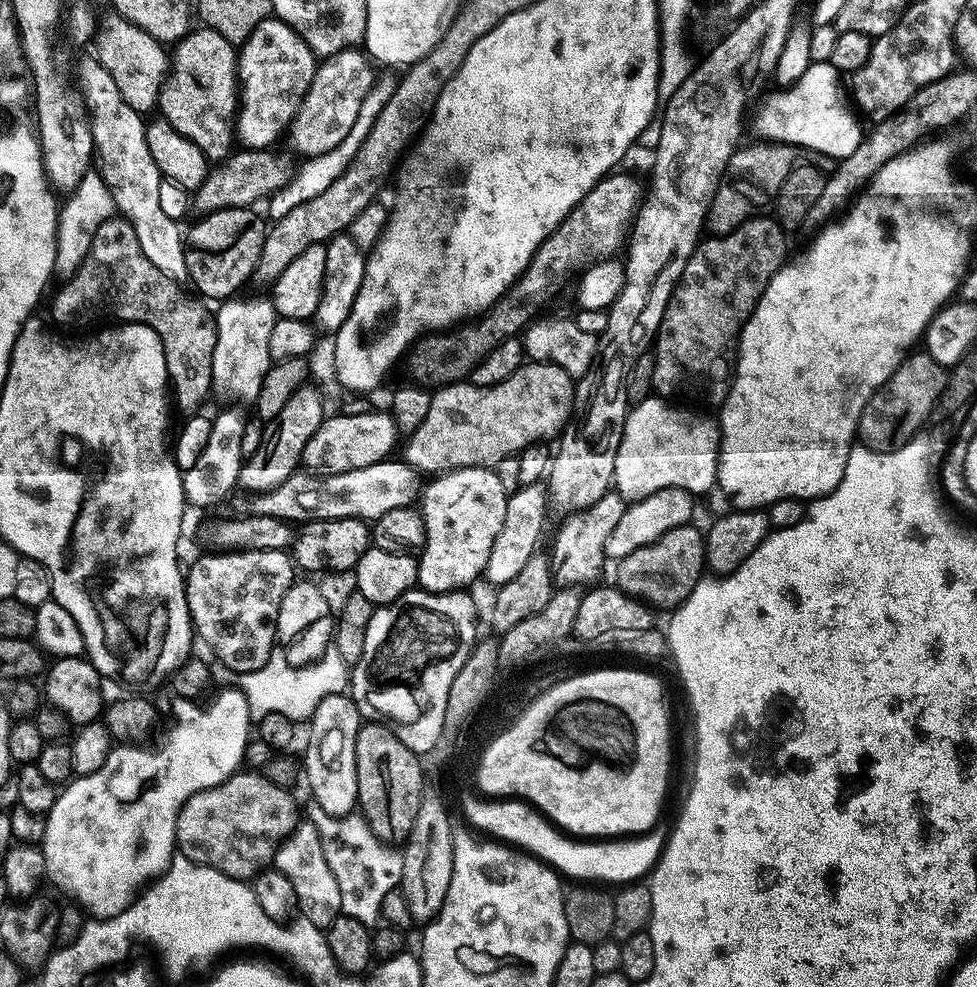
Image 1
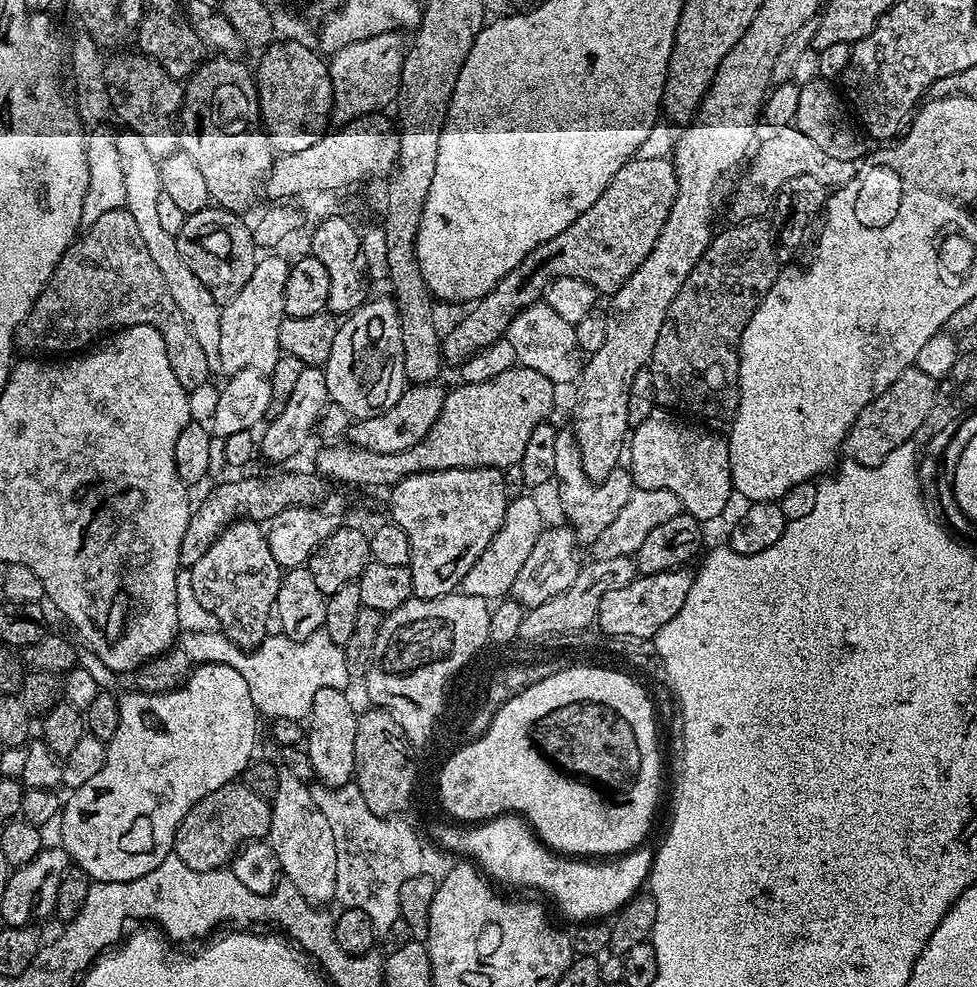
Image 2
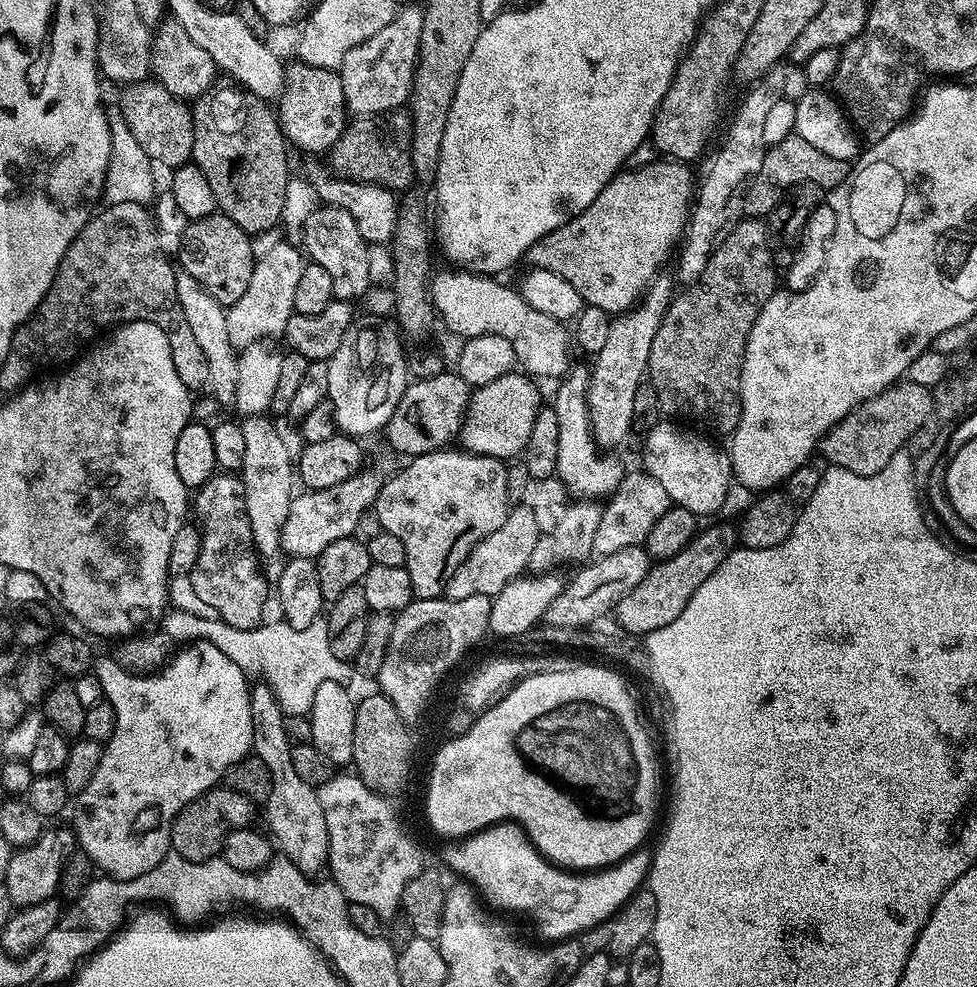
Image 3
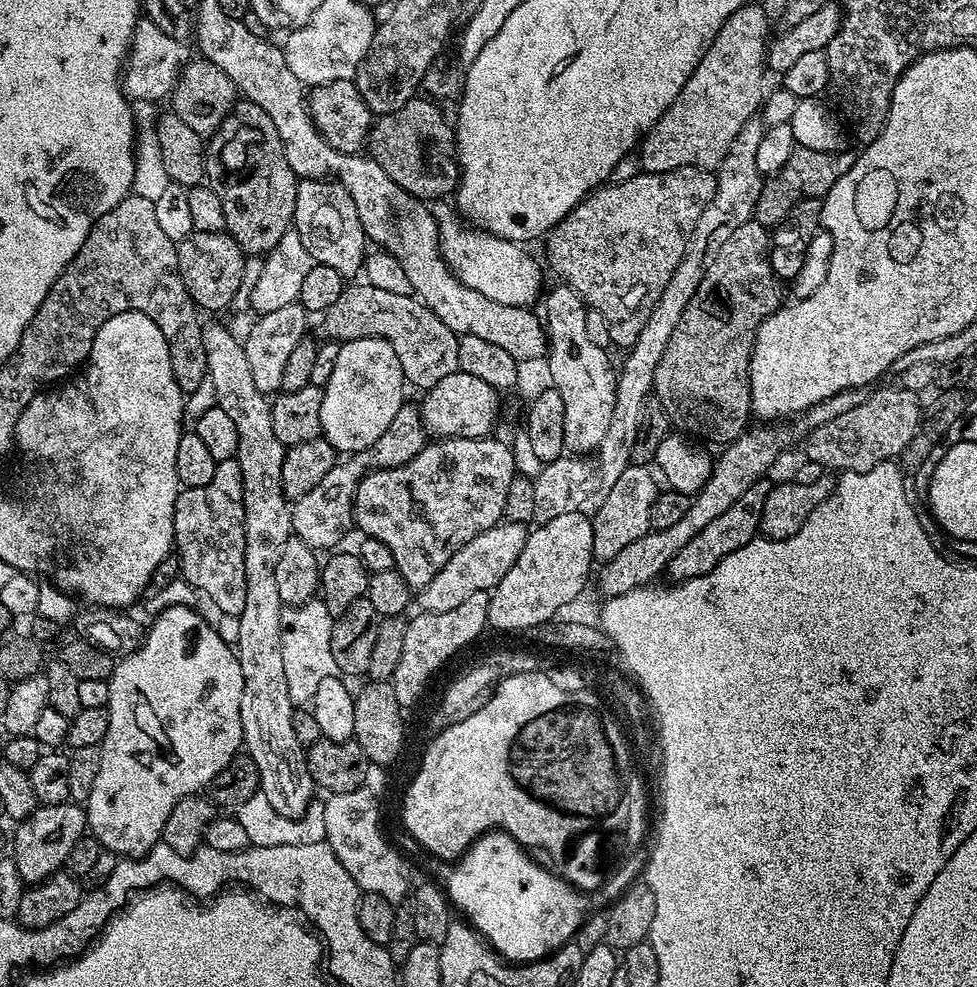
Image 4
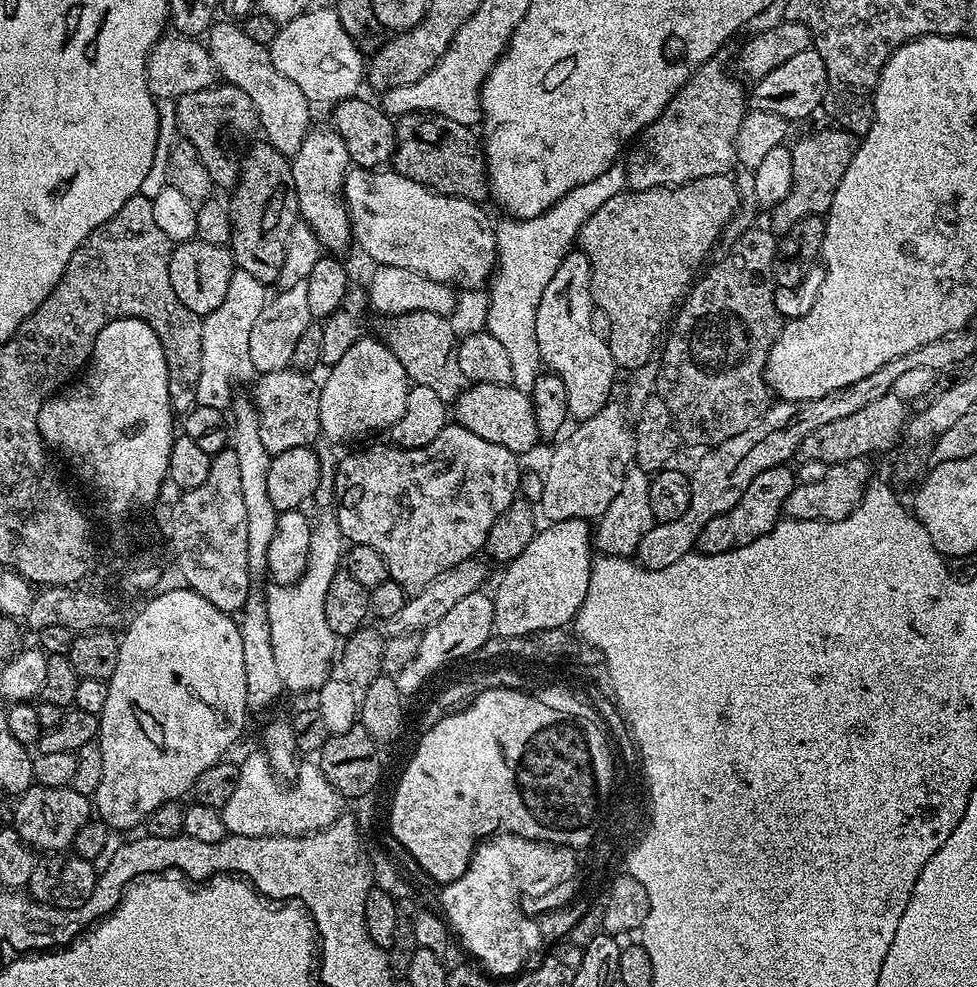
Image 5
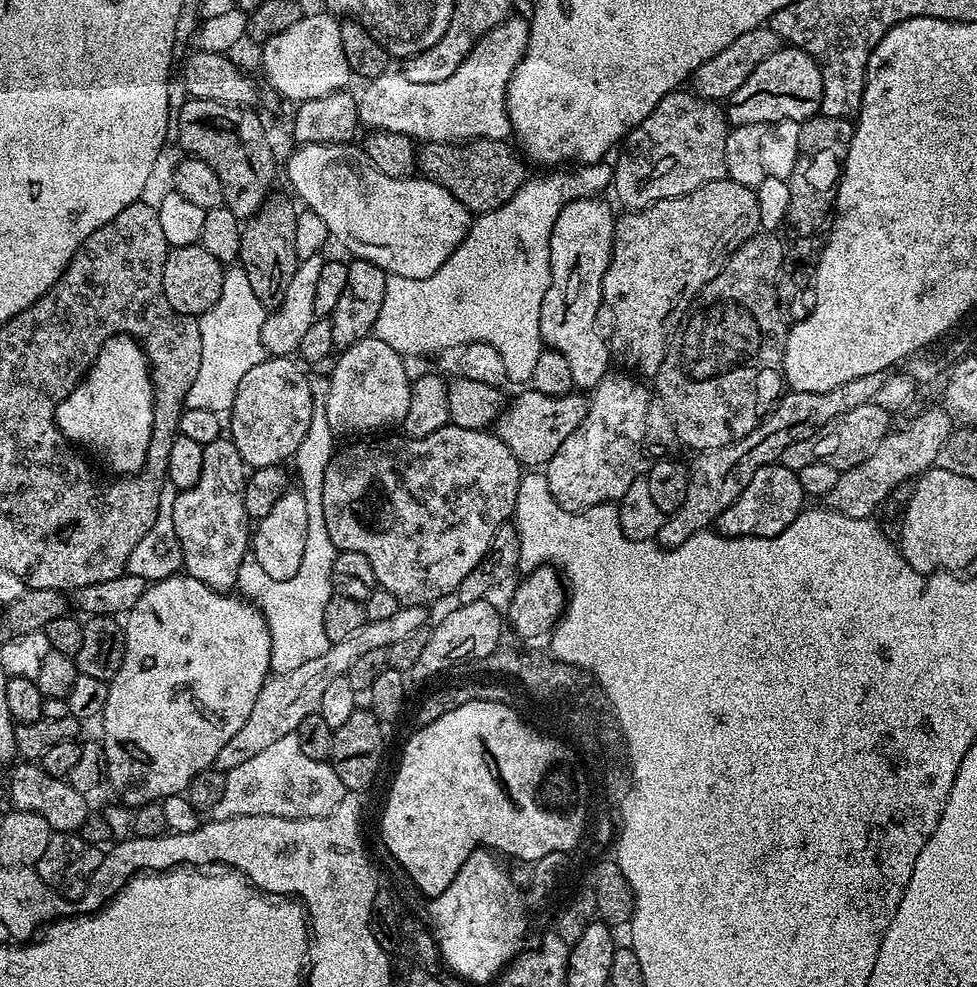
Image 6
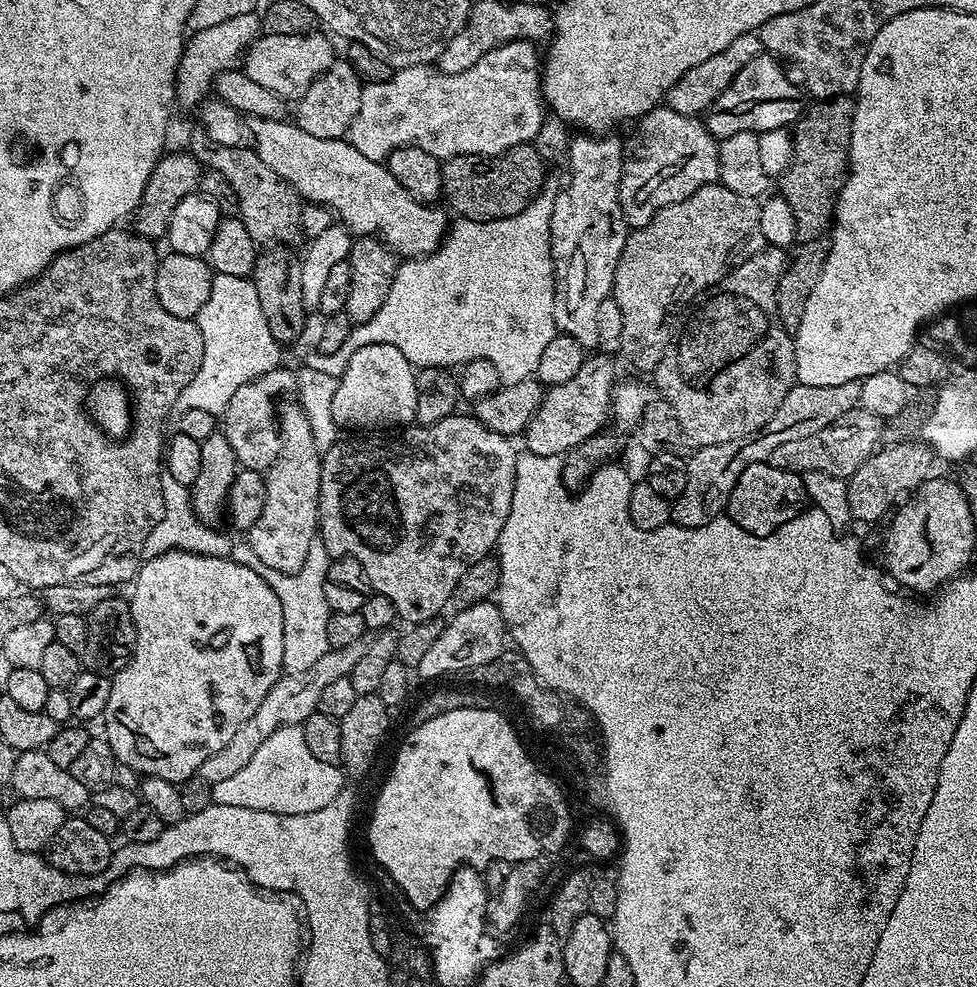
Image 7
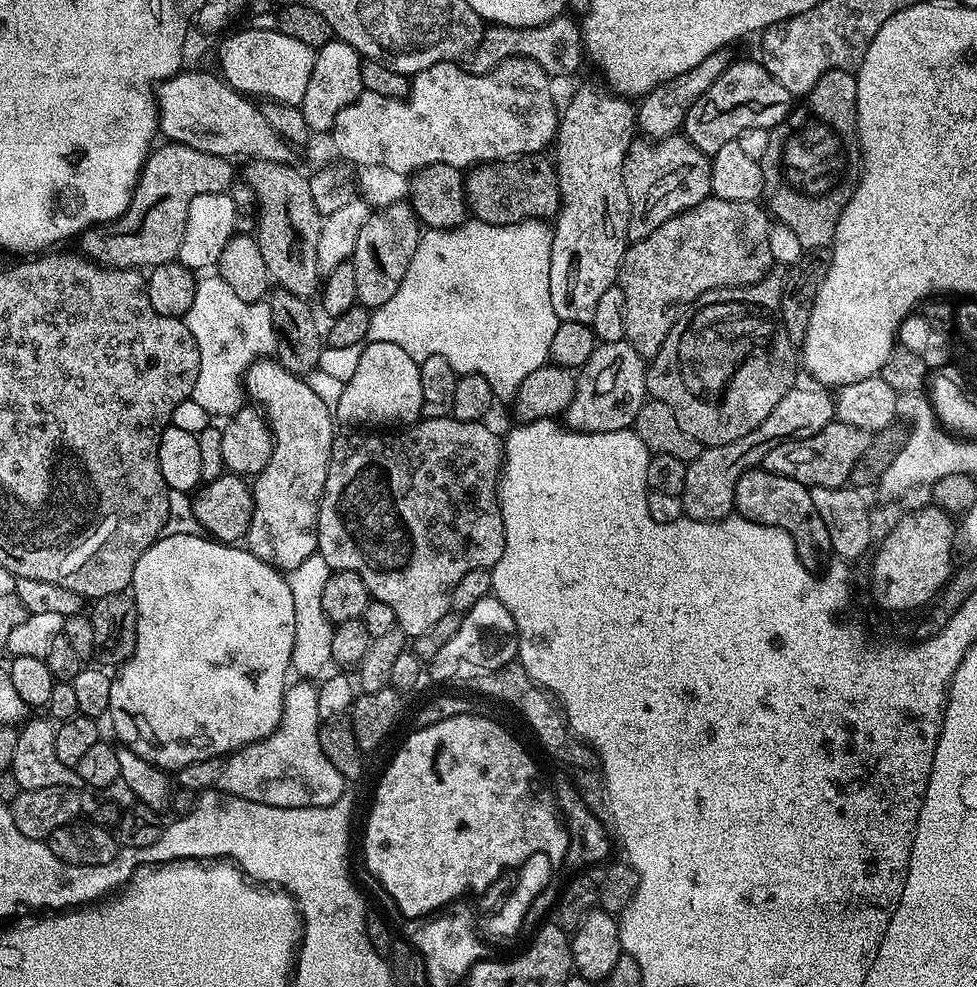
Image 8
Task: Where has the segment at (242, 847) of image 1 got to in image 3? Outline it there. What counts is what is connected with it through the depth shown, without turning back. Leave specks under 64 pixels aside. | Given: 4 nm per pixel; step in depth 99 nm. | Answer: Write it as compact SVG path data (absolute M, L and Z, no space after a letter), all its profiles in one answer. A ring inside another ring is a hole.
M217 786L209 792L203 792L174 818L171 851L195 864L213 859L223 849L228 832L233 832L235 828L249 827L251 820L248 819L252 816L252 808L254 808L253 801L227 786Z

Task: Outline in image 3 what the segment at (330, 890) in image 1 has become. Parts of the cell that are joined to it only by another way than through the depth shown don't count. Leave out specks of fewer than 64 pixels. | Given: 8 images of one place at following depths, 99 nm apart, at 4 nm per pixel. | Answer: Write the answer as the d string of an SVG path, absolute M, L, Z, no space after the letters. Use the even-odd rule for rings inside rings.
M266 682L253 683L250 698L252 719L252 752L266 764L270 772L272 788L266 795L268 802L268 826L275 847L302 871L316 874L320 866L328 864L328 838L326 817L319 805L317 789L302 782L294 771L292 761L293 742L286 734L285 715L272 687Z

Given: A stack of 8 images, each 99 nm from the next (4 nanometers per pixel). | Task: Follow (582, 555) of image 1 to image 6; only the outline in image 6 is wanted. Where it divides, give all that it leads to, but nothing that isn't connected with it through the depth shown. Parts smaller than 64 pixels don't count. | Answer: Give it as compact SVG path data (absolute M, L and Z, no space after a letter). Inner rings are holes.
M581 198L572 200L558 214L552 227L550 238L550 262L552 277L546 290L546 298L542 298L540 311L540 339L551 351L562 354L570 366L570 378L577 389L593 390L610 371L609 341L598 338L594 325L594 314L603 301L602 282L612 257L612 230L615 224L613 205L607 204L604 198Z

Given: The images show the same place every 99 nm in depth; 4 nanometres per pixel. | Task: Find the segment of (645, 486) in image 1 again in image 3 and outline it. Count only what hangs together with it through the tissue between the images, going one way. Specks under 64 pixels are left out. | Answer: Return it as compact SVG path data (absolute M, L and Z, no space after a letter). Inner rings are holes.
M661 422L647 433L645 440L648 441L644 444L643 467L648 475L662 482L673 505L695 512L700 518L718 511L727 502L728 491L734 488L731 455L725 449L723 452L715 448L707 438L707 435L679 423Z

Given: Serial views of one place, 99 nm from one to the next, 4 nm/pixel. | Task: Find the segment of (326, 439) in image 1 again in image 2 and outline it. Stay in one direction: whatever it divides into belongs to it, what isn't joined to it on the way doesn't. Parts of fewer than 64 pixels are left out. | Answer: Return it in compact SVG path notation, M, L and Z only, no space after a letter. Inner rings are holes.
M439 383L435 384L413 384L405 387L404 393L400 395L400 400L386 412L377 412L375 416L366 416L357 419L350 428L351 443L357 448L365 448L373 451L374 454L398 454L410 450L410 446L414 446L429 430L432 424L438 418L438 414L444 405L445 389L440 389Z

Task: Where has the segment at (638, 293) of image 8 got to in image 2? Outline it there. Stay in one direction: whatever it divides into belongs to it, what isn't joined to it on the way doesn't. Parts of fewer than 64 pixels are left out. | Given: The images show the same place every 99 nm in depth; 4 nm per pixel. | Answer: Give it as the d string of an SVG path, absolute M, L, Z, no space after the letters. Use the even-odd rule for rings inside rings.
M633 158L625 162L622 170L614 174L614 178L606 186L606 190L562 234L542 242L523 260L514 270L510 270L491 292L481 296L476 308L469 314L465 320L460 320L453 326L442 340L442 356L445 361L448 360L453 366L459 366L472 356L477 356L483 348L489 348L491 344L505 339L508 327L521 310L528 308L531 304L537 303L545 295L546 289L553 280L565 276L575 280L585 280L591 288L595 288L597 293L615 294L619 291L642 266L642 262L654 250L654 242L658 242L658 234L662 226L666 226L666 218L674 206L674 198L678 190L676 181L676 165L668 158Z

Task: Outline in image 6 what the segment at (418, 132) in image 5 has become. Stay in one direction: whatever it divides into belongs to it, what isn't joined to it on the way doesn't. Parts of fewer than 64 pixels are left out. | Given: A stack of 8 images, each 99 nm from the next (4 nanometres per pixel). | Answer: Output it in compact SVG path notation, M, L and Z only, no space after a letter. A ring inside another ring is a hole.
M469 140L458 144L425 143L418 152L418 172L423 179L432 180L438 186L450 190L450 194L454 194L454 198L458 198L458 202L462 202L469 213L498 210L498 206L514 198L526 179L525 161L518 155L517 149L512 149L510 145L503 140Z

